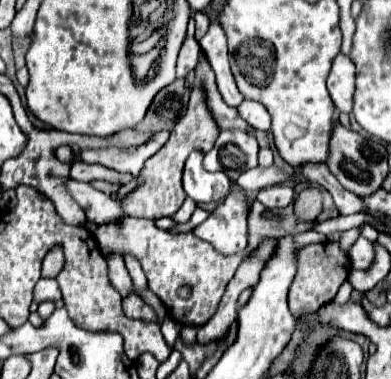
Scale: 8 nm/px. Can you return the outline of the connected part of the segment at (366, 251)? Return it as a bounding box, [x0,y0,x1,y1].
[349,236,375,271]

